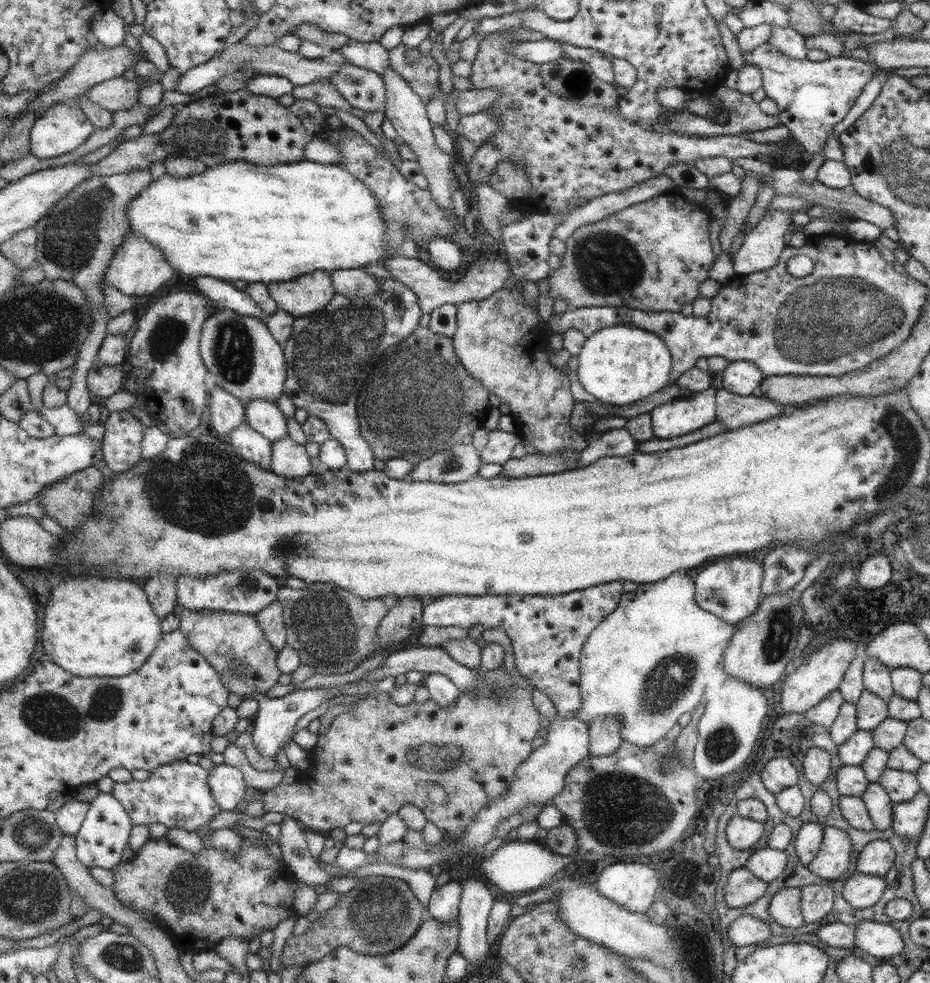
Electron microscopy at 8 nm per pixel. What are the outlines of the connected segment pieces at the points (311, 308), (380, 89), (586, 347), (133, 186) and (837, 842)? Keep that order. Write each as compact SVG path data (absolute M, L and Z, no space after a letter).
M322 270L289 282L272 282L268 286L280 309L295 319L318 313L337 296L331 273Z
M343 63L327 81L352 107L366 113L385 110L384 84L377 73L357 68L351 63Z
M611 326L586 337L577 355L576 374L585 392L612 406L625 406L657 393L669 384L672 356L664 339L639 327Z
M135 169L113 176L95 176L85 179L75 190L62 198L48 215L37 223L38 260L36 262L49 280L66 280L85 291L89 302L93 325L91 335L81 346L79 361L71 376L68 389L68 406L79 414L79 422L84 423L81 416L87 414L91 402L96 400L88 385L89 370L98 362L102 342L107 337L109 310L105 307L104 276L110 265L112 256L123 246L130 234L130 222L127 216L129 203L139 196L153 182L149 169Z
M823 826L823 840L815 858L806 866L821 880L835 880L848 868L851 854L849 836L833 826Z

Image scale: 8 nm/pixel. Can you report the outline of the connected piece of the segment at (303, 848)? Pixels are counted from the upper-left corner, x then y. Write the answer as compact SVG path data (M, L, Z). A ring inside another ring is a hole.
M285 815L281 826L279 840L283 860L301 882L314 886L327 886L334 879L309 852L309 844L305 840L305 827L295 818Z

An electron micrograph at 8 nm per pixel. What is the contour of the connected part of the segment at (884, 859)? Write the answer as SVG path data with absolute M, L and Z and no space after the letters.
M873 840L857 854L854 867L857 873L883 878L892 867L895 851L887 841Z

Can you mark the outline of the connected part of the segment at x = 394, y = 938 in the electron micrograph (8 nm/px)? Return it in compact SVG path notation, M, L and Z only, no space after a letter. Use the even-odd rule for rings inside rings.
M388 876L360 877L349 892L340 896L337 906L311 922L304 933L291 934L281 954L282 967L304 962L310 964L341 946L348 946L362 955L389 954L405 946L414 936L421 926L424 910L404 880Z

